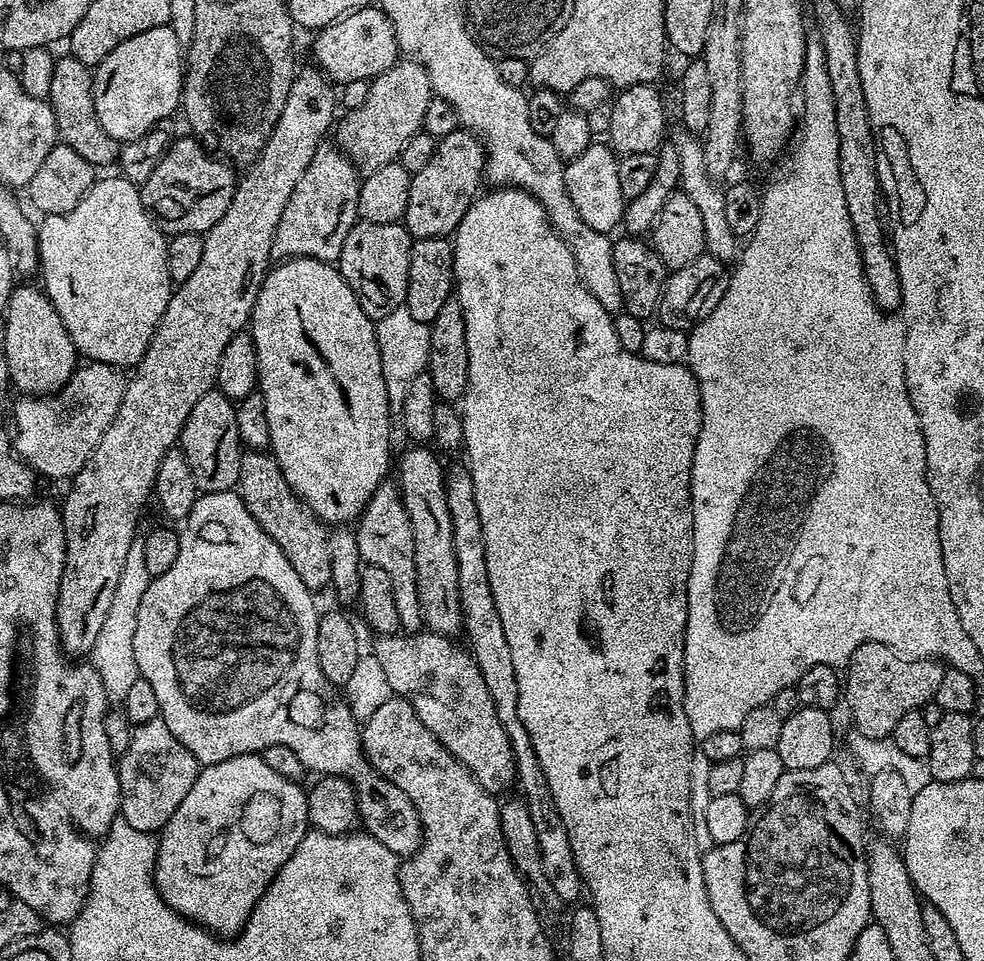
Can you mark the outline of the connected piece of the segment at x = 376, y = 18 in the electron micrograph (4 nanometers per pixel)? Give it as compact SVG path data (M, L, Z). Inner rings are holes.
M369 6L341 16L332 24L315 33L312 56L315 67L328 77L333 85L343 86L359 80L373 81L378 74L390 70L401 55L390 18L378 6Z

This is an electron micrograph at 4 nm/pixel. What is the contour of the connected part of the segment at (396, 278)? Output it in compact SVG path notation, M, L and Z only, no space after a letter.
M360 220L350 234L346 234L346 242L342 242L342 254L338 261L340 273L354 290L364 313L373 322L405 305L413 239L403 223Z

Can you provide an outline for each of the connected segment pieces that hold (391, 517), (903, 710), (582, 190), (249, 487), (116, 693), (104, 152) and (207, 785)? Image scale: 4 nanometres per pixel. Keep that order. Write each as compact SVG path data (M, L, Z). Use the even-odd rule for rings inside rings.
M385 482L374 490L364 512L355 521L354 533L358 554L364 564L376 564L394 586L394 607L398 610L398 622L408 634L416 634L425 627L424 615L418 602L416 590L416 567L414 566L414 530L410 530L410 518L406 514L404 499L395 483Z
M878 642L858 646L847 662L848 676L846 672L842 680L842 696L846 704L848 700L854 728L868 739L887 741L905 714L918 712L926 702L934 700L945 669L939 660L910 660Z
M593 142L582 154L564 165L564 181L570 194L570 202L574 202L578 214L582 214L582 222L595 232L611 233L612 228L620 228L626 207L626 199L622 194L622 185L618 178L619 159L607 143Z
M245 451L240 457L240 473L235 491L239 492L250 518L278 542L278 550L290 558L290 566L298 573L298 578L307 588L319 590L331 585L331 558L328 545L329 529L320 517L315 516L307 504L296 495L295 490L286 482L276 457L267 451Z
M138 538L130 546L130 554L126 554L126 566L122 566L122 578L118 578L118 586L114 590L114 602L110 610L106 610L102 630L98 630L98 638L90 653L90 663L96 669L98 678L102 678L102 686L112 702L122 702L130 685L140 674L134 662L134 622L138 614L138 602L142 602L142 594L146 594L148 583L153 578L146 570L143 544L143 539Z
M64 54L64 57L56 60L54 78L50 82L50 94L46 99L54 110L59 143L70 146L70 150L82 154L86 162L103 170L107 164L115 165L119 161L121 141L110 138L110 134L106 134L106 130L102 130L98 122L92 93L93 75L93 69L89 65L78 62L78 58L71 54Z
M260 754L226 758L226 762L201 767L194 786L190 786L178 810L170 814L170 822L158 833L156 889L166 906L221 938L235 936L278 870L286 866L290 854L298 850L298 842L310 831L308 793L300 786L270 770Z

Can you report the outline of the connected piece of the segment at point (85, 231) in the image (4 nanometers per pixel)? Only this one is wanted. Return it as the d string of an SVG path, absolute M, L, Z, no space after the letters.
M123 175L108 176L97 179L92 188L84 195L82 202L78 202L78 206L74 206L74 210L70 210L61 216L44 216L38 224L38 235L40 238L40 266L39 271L44 272L43 291L47 292L48 300L54 306L54 310L58 310L58 318L62 318L62 326L66 326L68 337L74 342L77 353L81 357L87 358L89 361L98 364L108 364L112 368L121 370L135 369L140 360L146 354L146 350L150 346L150 342L156 333L156 327L160 325L162 314L166 314L166 306L170 302L174 285L170 278L170 270L166 266L166 250L168 242L165 233L160 231L155 220L148 215L144 208L144 203L140 197L140 189L137 185L124 179Z

